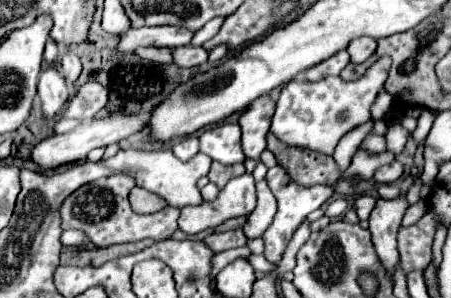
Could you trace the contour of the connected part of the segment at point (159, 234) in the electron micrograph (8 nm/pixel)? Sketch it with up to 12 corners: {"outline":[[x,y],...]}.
{"outline":[[134,178],[84,184],[62,204],[62,228],[92,244],[166,240],[180,210],[136,214]]}

